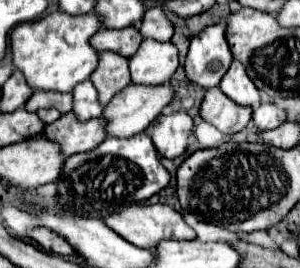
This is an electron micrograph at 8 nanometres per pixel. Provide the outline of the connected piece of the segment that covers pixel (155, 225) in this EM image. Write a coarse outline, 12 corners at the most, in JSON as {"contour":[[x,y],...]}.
{"contour":[[128,205],[102,219],[136,247],[196,233],[170,205]]}

